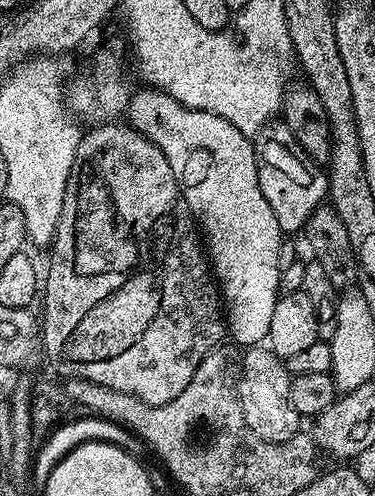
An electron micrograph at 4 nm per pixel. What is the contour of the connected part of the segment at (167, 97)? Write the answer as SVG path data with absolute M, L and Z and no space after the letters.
M142 88L142 90L133 95L130 99L128 107L128 122L133 126L139 134L142 134L149 142L155 142L160 148L160 152L164 152L164 156L168 160L168 168L172 168L172 172L178 181L178 187L182 190L182 198L186 201L186 206L196 223L197 229L200 231L201 237L204 239L204 250L208 255L209 265L212 267L213 277L216 279L216 285L220 291L220 297L224 303L224 326L235 343L242 348L254 348L259 344L265 343L270 336L272 328L272 312L276 308L280 297L278 288L278 279L280 271L280 248L284 241L282 229L276 224L276 215L272 212L268 200L264 200L264 196L260 192L260 180L258 179L258 156L254 152L253 141L244 132L240 132L240 128L236 128L236 124L232 124L228 120L224 120L215 114L205 114L203 110L189 110L184 104L180 104L170 94L161 88Z

